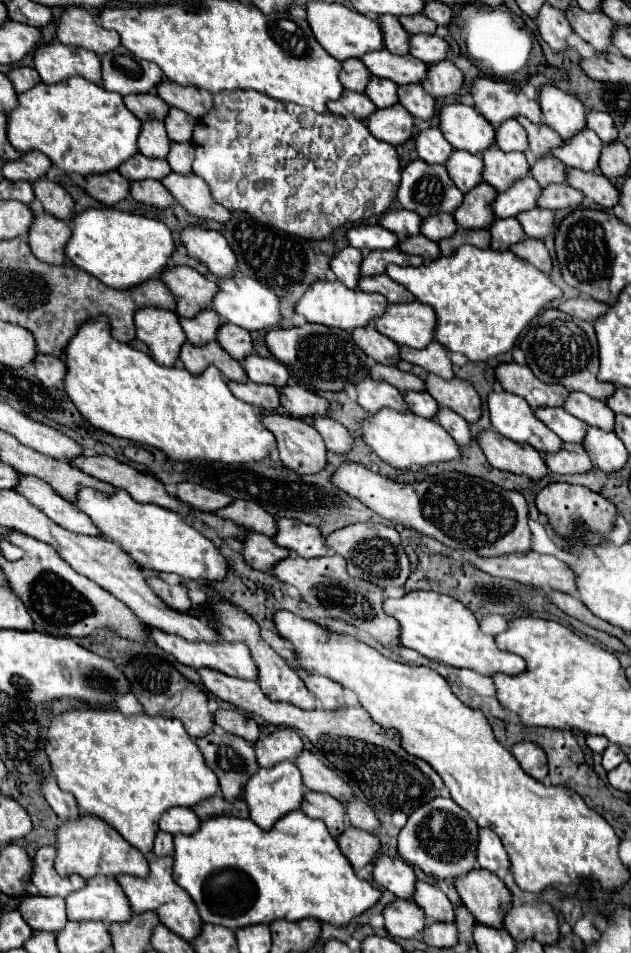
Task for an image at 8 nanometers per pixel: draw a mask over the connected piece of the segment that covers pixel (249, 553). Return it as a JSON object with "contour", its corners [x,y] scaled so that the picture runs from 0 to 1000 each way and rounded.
{"contour":[[[391,558],[388,567],[385,567],[385,575],[382,581],[388,586],[388,590],[404,596],[404,598],[423,598],[439,592],[442,588],[455,586],[461,581],[461,577],[455,575],[442,575],[429,565],[423,565],[420,560],[407,560],[407,558]]]}

